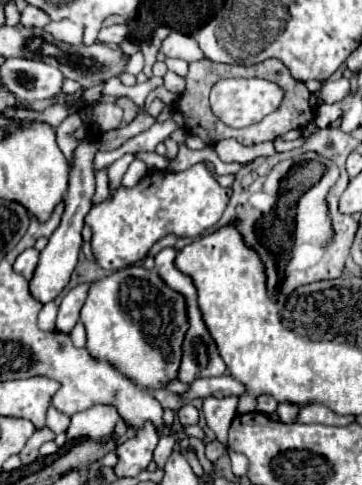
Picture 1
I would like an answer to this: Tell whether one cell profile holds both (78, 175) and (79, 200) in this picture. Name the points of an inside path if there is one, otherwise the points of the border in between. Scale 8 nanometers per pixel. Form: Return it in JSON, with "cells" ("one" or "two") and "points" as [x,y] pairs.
{"cells":"one","points":[[76,188]]}

